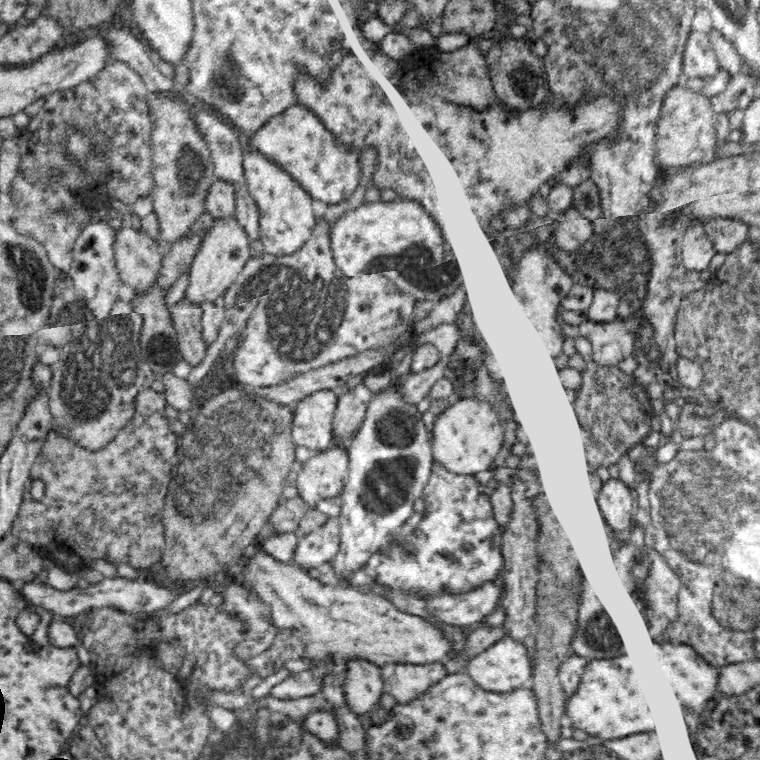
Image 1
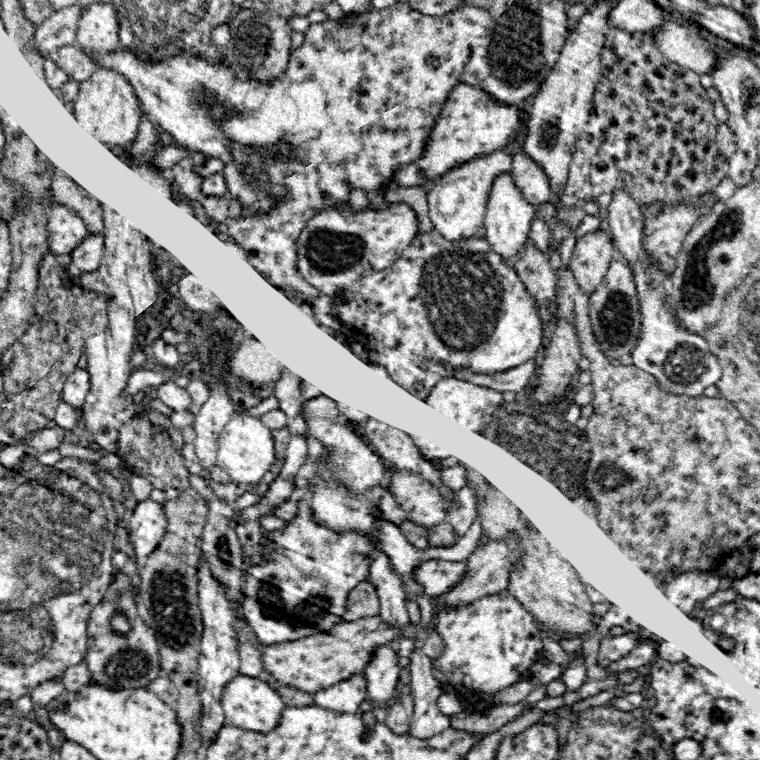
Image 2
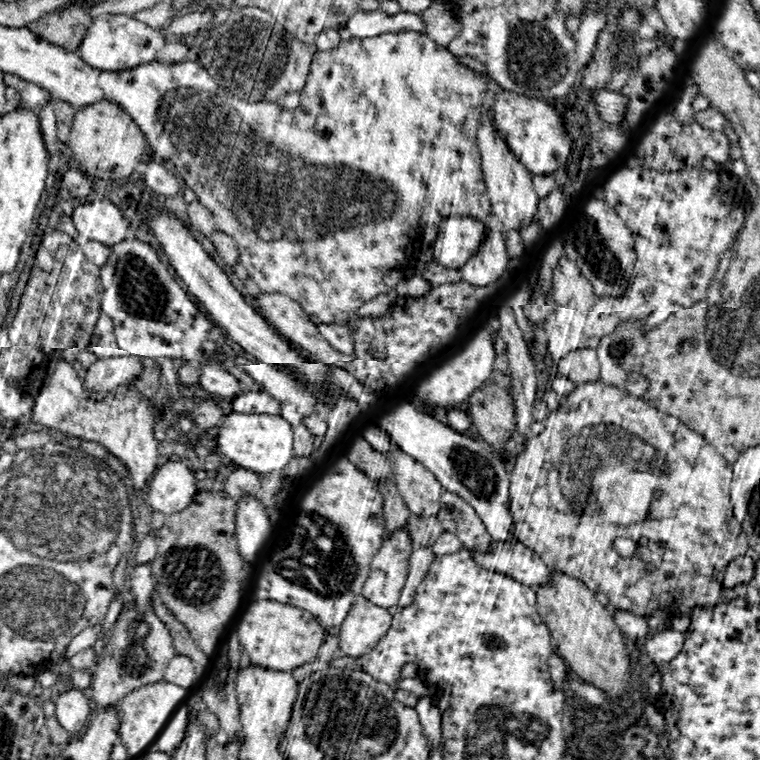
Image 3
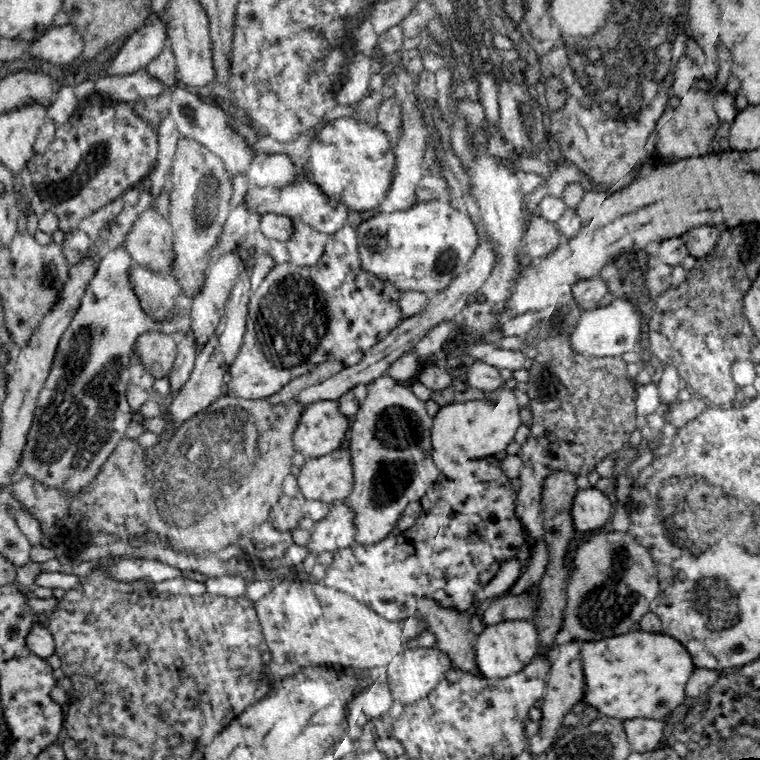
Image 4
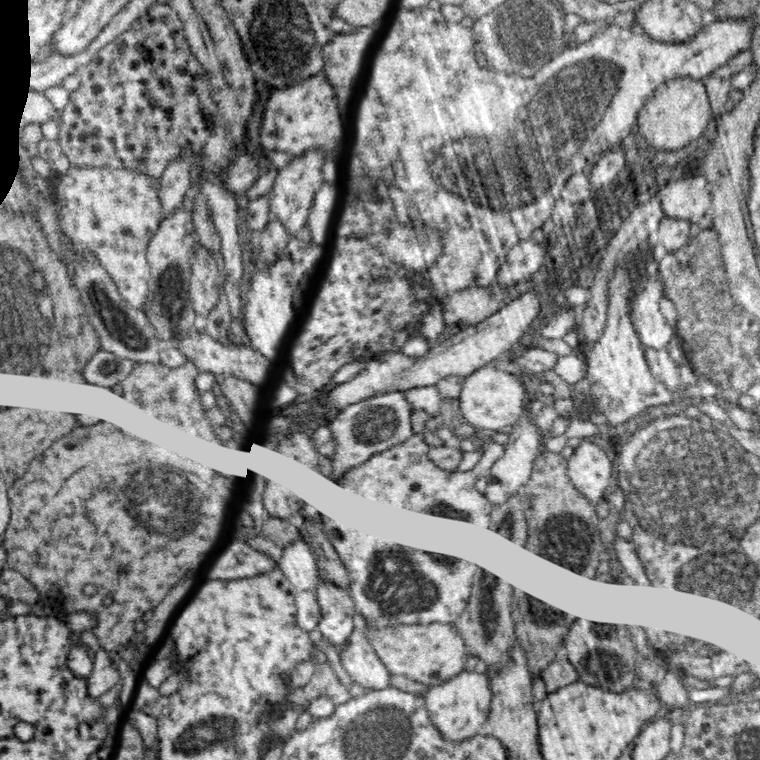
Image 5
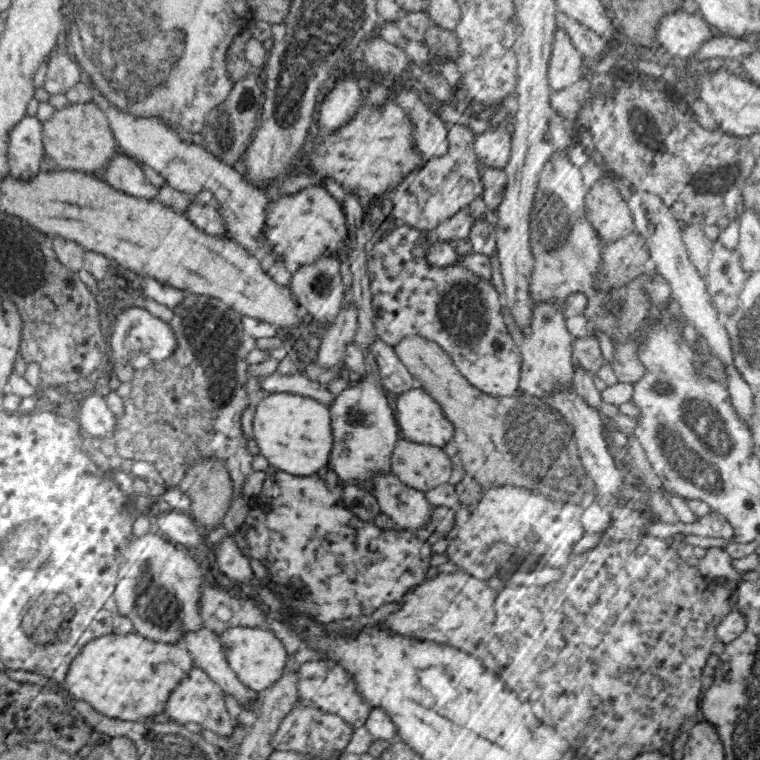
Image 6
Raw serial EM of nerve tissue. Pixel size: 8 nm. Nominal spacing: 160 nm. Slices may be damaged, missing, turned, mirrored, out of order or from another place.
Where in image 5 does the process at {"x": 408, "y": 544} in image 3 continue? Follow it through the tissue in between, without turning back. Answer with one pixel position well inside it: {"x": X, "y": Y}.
{"x": 336, "y": 603}

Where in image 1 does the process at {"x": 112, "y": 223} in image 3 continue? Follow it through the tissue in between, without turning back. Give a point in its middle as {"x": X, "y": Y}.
{"x": 727, "y": 236}

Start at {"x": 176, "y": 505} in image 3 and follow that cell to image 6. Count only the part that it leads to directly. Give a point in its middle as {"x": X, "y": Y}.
{"x": 178, "y": 527}

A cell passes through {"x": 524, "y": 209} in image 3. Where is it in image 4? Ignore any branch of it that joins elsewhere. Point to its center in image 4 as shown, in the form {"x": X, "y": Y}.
{"x": 206, "y": 311}

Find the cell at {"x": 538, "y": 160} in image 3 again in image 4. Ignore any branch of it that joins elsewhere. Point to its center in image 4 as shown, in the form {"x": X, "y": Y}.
{"x": 354, "y": 162}

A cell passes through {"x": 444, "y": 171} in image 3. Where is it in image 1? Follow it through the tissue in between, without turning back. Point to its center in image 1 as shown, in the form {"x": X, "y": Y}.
{"x": 435, "y": 110}

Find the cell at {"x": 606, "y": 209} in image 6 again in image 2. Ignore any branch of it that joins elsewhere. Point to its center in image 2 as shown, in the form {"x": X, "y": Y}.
{"x": 593, "y": 253}

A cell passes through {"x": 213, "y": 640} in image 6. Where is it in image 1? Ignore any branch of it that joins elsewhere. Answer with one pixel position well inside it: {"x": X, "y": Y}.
{"x": 456, "y": 741}

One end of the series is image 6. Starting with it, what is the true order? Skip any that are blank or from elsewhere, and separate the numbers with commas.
6, 4, 1, 2, 5, 3

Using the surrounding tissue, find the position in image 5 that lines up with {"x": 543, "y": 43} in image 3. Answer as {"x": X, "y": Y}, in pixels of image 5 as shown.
{"x": 272, "y": 17}

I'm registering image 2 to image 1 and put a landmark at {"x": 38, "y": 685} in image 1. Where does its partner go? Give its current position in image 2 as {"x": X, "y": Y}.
{"x": 709, "y": 696}

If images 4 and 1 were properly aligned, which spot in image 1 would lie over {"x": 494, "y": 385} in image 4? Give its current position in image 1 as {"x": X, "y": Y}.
{"x": 491, "y": 384}

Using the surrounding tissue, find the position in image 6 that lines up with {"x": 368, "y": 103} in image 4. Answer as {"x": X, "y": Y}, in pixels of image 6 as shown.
{"x": 385, "y": 92}

